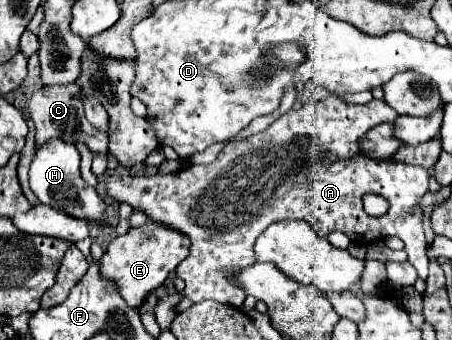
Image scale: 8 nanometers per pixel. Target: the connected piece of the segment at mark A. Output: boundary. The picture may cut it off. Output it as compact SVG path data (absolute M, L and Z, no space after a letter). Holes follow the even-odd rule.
M330 94L316 104L306 104L298 110L288 110L260 134L254 134L240 142L228 142L212 164L194 164L184 168L184 172L174 172L168 176L154 174L146 178L112 174L108 176L106 194L118 202L128 202L132 208L144 210L148 218L160 224L174 226L192 240L190 256L176 268L176 274L186 282L186 288L180 294L194 304L204 300L218 300L240 308L244 304L246 294L226 280L226 270L240 270L244 266L254 264L254 240L262 230L266 230L272 222L278 220L306 220L318 236L342 232L354 244L372 244L380 238L398 236L404 242L404 250L408 252L408 262L418 270L418 276L426 280L428 244L422 228L424 212L420 200L428 192L428 172L424 170L424 166L418 164L396 162L392 158L376 160L360 150L360 138L370 128L382 122L394 122L398 116L400 114L396 114L396 110L392 110L384 100L370 100L368 104L350 106L344 104L338 96ZM366 192L380 194L390 202L390 208L384 216L374 218L364 212L360 202Z

